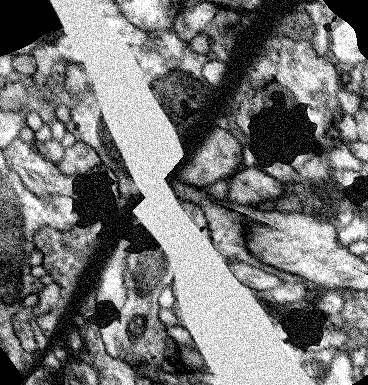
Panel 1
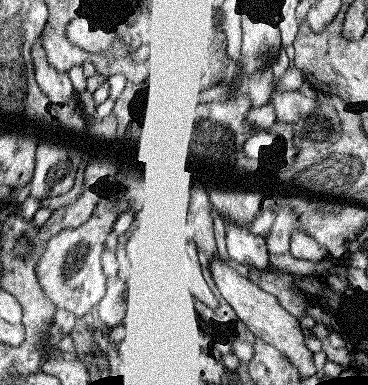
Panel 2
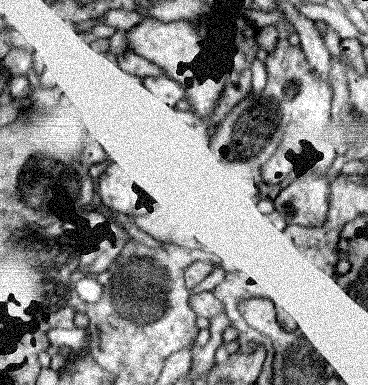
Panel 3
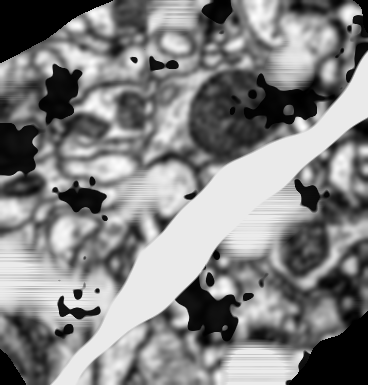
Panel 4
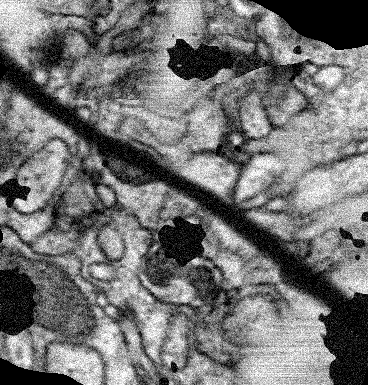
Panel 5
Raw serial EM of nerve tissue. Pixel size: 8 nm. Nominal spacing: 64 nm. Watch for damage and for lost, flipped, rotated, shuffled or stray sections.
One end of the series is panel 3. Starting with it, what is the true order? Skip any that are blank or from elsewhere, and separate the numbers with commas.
3, 1, 2, 4, 5

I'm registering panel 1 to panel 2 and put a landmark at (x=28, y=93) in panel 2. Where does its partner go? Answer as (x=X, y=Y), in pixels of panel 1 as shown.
(x=23, y=205)

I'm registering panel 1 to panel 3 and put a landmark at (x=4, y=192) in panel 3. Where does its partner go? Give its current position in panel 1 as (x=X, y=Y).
(x=290, y=66)

